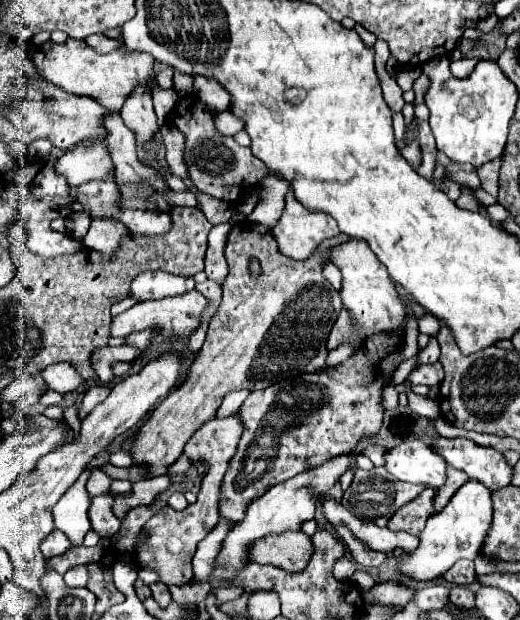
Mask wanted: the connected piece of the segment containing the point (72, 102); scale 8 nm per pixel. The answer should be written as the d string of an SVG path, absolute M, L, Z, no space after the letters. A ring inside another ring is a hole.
M30 79L28 97L20 103L18 109L24 113L24 125L18 131L18 139L22 143L30 145L32 141L46 137L56 147L68 149L88 139L106 139L106 127L102 127L102 121L110 111L102 109L102 105L98 105L98 101L90 97L78 97L74 93L66 93L56 85L48 85L48 81Z

